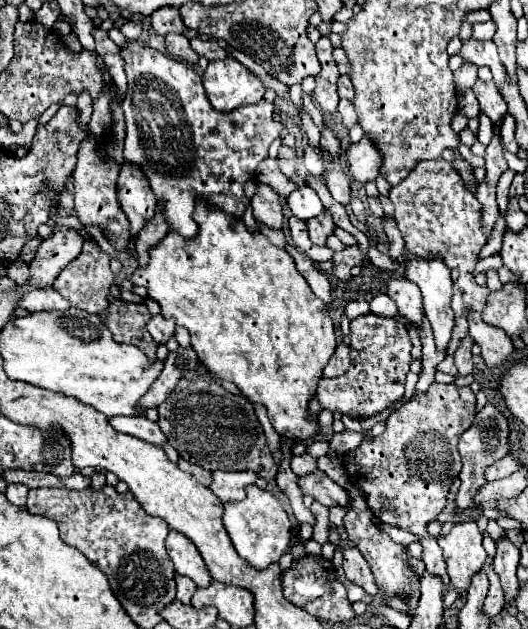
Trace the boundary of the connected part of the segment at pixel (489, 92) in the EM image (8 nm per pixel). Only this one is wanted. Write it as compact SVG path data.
M478 79L472 89L474 89L474 93L480 101L480 109L492 119L492 123L498 123L506 115L506 101L498 93L496 85L492 81L484 83L484 81Z

